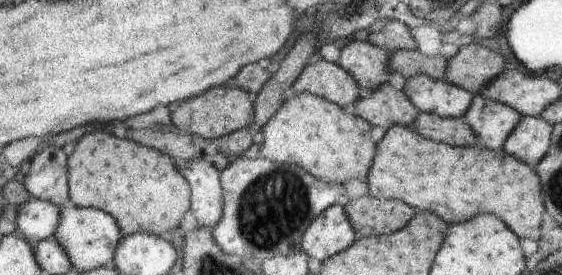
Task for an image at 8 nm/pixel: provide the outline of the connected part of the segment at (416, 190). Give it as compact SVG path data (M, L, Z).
M393 125L386 129L380 142L375 143L375 154L371 161L366 184L368 196L379 200L398 199L410 207L432 211L440 219L450 223L468 221L480 213L496 215L517 237L537 241L540 237L542 213L545 211L540 193L540 182L532 167L520 160L512 159L512 171L504 169L504 153L500 154L478 145L476 147L448 147L442 142L433 142L410 129Z

